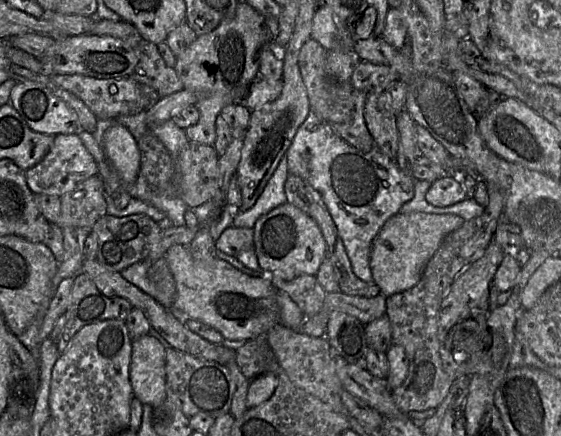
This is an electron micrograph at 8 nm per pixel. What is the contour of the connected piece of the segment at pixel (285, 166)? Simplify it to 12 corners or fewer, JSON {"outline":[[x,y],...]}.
{"outline":[[367,92],[346,123],[310,111],[256,203],[286,203],[294,174],[320,194],[354,274],[415,180],[374,141]]}

